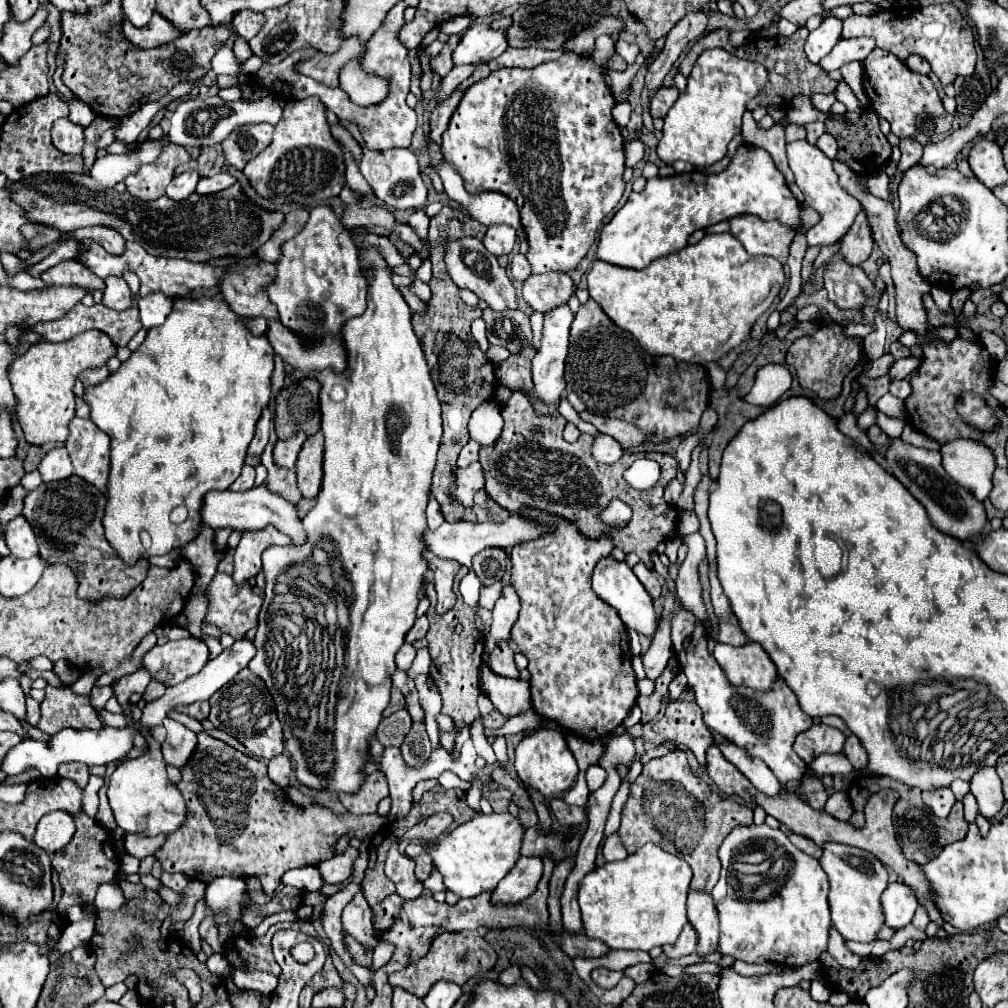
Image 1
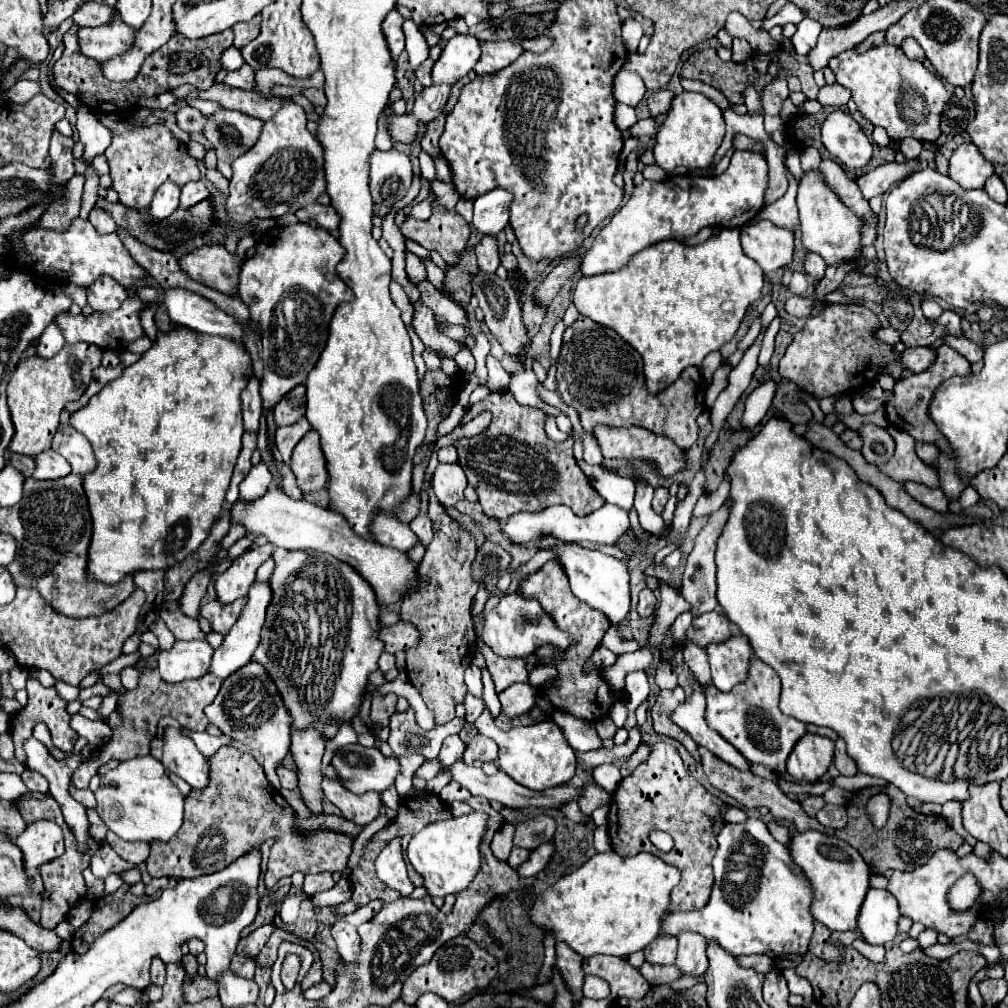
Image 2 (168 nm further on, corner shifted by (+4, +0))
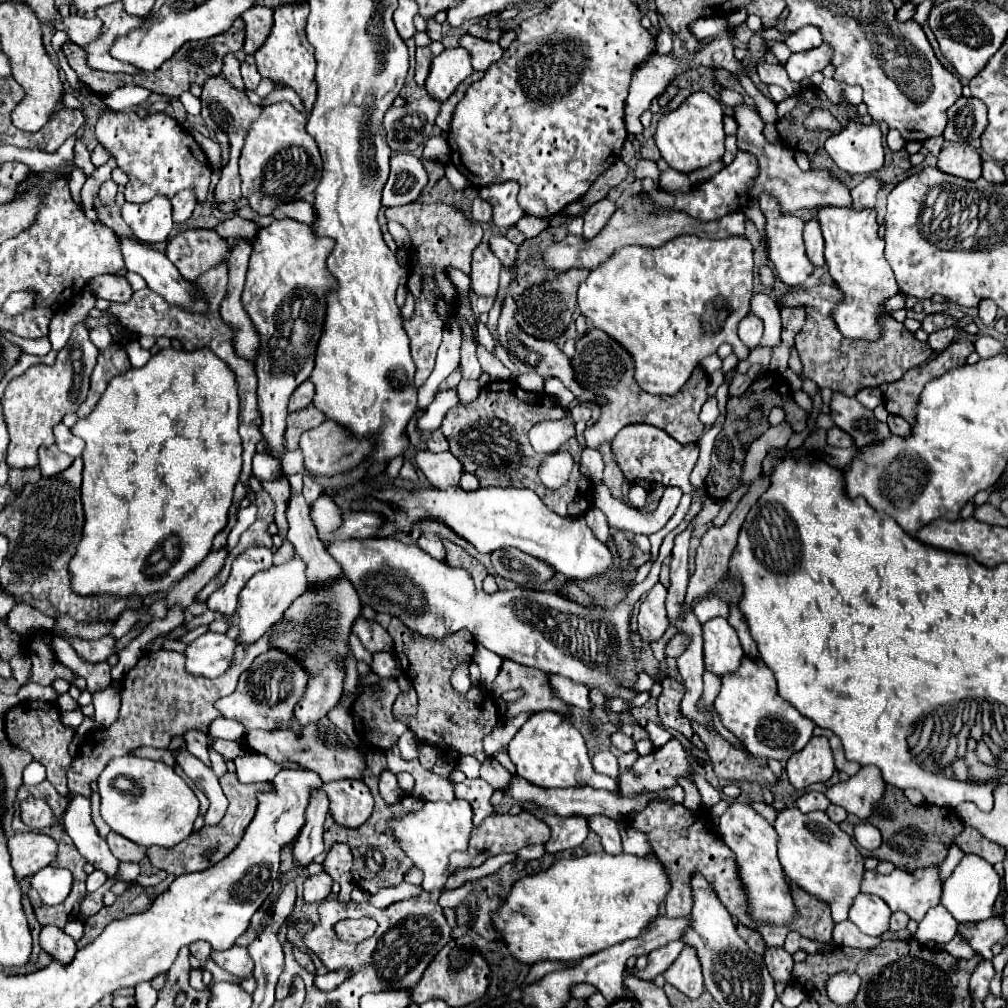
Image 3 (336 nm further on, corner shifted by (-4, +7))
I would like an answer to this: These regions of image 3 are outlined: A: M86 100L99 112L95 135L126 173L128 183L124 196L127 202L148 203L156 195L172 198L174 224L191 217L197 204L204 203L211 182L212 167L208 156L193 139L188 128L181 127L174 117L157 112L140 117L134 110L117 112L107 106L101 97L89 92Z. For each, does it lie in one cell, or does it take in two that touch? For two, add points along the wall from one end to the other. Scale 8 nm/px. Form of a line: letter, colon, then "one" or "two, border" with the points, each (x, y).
A: two, border (171, 197), (179, 190), (190, 187), (195, 192), (198, 203)

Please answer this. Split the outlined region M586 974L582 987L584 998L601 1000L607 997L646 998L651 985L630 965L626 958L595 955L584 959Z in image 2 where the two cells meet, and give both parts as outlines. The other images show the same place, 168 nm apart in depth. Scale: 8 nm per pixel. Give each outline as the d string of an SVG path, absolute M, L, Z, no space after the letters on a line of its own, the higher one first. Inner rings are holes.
M601 954L590 956L584 959L583 970L586 975L605 980L609 984L611 998L643 1000L652 988L639 974L639 969L631 966L623 957Z
M586 975L582 987L584 998L601 1000L610 997L610 987L605 980L597 976Z

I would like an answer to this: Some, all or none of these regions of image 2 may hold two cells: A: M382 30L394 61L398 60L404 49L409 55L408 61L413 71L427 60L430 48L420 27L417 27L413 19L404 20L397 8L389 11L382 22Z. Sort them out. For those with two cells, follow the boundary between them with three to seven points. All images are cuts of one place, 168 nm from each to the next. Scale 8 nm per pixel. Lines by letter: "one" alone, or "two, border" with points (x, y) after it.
A: two, border (404, 20), (401, 29), (405, 38), (406, 48)

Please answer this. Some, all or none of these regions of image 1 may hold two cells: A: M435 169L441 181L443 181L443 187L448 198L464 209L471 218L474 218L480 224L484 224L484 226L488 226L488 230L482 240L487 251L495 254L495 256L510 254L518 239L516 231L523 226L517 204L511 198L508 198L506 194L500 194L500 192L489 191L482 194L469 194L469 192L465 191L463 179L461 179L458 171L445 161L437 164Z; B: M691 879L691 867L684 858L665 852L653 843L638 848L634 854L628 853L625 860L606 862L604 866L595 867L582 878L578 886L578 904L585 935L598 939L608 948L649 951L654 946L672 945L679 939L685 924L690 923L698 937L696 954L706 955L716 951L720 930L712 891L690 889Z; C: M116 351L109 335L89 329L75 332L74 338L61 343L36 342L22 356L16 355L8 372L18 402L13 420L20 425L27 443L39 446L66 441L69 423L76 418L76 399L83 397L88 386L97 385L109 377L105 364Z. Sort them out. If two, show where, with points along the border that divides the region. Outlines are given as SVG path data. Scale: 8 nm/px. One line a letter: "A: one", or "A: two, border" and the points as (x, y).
A: two, border (488, 226), (491, 224), (505, 224), (515, 231)
B: two, border (690, 889), (686, 898), (686, 918), (688, 922)
C: two, border (104, 365), (83, 369), (76, 376), (73, 393), (77, 397)

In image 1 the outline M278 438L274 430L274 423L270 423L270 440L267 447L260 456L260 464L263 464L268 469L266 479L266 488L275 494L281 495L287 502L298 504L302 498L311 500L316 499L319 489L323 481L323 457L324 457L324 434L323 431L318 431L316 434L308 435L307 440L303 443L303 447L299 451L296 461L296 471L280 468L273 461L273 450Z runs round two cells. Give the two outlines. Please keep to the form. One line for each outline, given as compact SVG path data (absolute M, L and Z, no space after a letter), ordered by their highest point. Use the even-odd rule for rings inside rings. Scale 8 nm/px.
M270 423L270 440L267 447L260 456L260 464L268 469L266 488L275 494L281 495L287 502L298 504L302 499L301 492L298 490L296 471L280 468L273 461L273 450L278 438L274 430L274 423Z
M324 434L308 435L296 461L298 490L302 498L316 499L323 481Z

